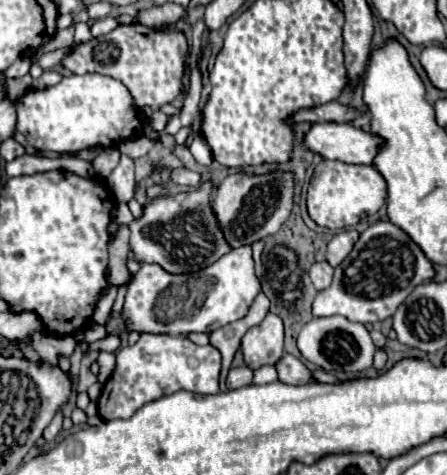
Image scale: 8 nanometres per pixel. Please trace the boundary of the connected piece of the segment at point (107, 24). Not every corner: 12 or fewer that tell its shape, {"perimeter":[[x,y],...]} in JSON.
{"perimeter":[[114,17],[98,19],[90,25],[94,37],[106,35],[120,25]]}

